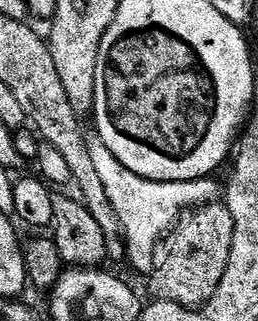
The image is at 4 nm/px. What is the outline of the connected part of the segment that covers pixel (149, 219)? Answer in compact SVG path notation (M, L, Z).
M101 141L90 143L90 155L98 164L104 189L108 189L108 201L112 201L112 209L116 209L120 215L121 234L126 235L126 255L142 277L148 277L154 272L154 254L168 231L165 215L170 221L177 220L183 211L217 200L220 195L220 187L210 177L183 183L157 183L140 177L132 173L132 169L120 165L108 145Z

